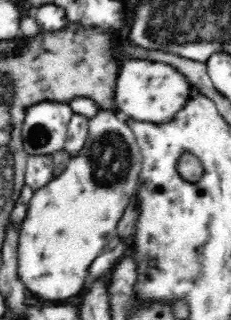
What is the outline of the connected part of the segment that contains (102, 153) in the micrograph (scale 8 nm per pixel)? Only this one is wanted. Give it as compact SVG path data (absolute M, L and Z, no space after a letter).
M98 111L89 121L85 145L57 177L33 191L25 217L19 223L17 275L28 295L33 295L41 303L68 304L80 300L89 284L87 279L92 261L117 235L116 227L127 209L129 197L138 191L141 170L142 153L125 119L111 111Z

